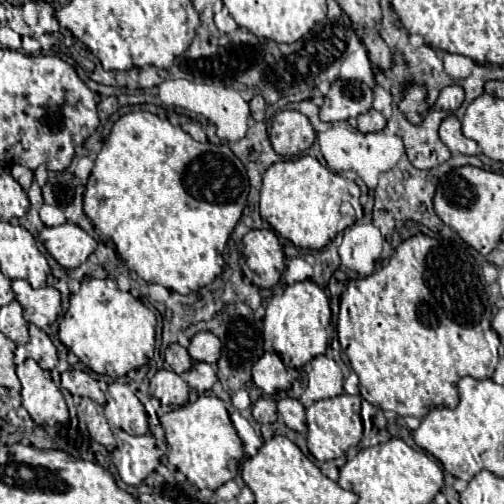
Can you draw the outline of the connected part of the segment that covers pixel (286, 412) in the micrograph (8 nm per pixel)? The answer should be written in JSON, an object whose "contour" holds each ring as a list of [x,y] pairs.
{"contour":[[[284,398],[277,402],[277,412],[279,419],[290,428],[300,434],[306,434],[306,408],[294,400],[294,398]]]}

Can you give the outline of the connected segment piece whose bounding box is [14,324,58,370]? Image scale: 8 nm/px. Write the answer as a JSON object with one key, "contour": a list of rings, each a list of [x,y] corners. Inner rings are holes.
{"contour":[[[30,324],[30,342],[17,346],[14,353],[14,362],[16,365],[21,364],[25,359],[31,358],[38,362],[40,368],[52,370],[58,362],[57,349],[52,340],[48,338],[46,332]]]}

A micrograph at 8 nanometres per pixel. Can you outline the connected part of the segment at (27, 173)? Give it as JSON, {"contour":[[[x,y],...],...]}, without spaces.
{"contour":[[[12,166],[12,176],[18,180],[18,184],[28,190],[30,184],[32,184],[32,178],[34,178],[34,172],[30,168],[22,168],[22,166]]]}

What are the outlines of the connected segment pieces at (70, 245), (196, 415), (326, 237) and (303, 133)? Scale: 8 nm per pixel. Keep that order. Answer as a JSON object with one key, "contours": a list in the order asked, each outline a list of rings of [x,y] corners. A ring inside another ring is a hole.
{"contours":[[[[72,222],[44,228],[38,238],[52,258],[64,268],[78,268],[96,250],[96,240]]],[[[200,396],[194,404],[184,404],[168,412],[162,420],[168,444],[168,460],[198,488],[216,490],[238,474],[244,460],[242,440],[238,438],[224,400],[216,396]]],[[[304,154],[292,160],[280,160],[266,170],[260,190],[260,216],[294,246],[322,250],[338,232],[362,218],[358,200],[360,188],[356,182],[330,172],[316,158]]],[[[282,110],[274,116],[270,126],[270,142],[282,156],[298,156],[306,152],[316,140],[316,132],[304,114],[296,110]]]]}

